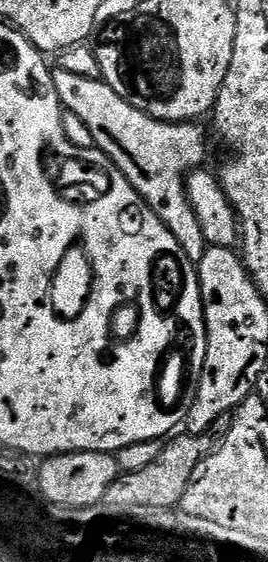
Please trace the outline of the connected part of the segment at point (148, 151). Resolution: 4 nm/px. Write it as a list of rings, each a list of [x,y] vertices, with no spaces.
[[[57,67],[52,73],[54,78],[54,90],[58,90],[58,101],[67,111],[78,114],[83,124],[94,134],[96,148],[99,149],[107,159],[114,162],[116,171],[121,172],[134,186],[134,190],[154,210],[154,214],[174,234],[178,246],[194,262],[199,262],[202,254],[210,245],[206,238],[202,238],[202,226],[198,226],[198,218],[188,201],[188,185],[186,183],[189,172],[195,172],[197,168],[205,163],[204,155],[208,152],[208,144],[204,141],[204,132],[196,122],[185,122],[183,124],[168,124],[165,120],[155,120],[142,110],[138,110],[130,102],[126,102],[111,86],[104,83],[103,79],[81,78],[79,74],[70,74],[70,70],[62,70]]]

